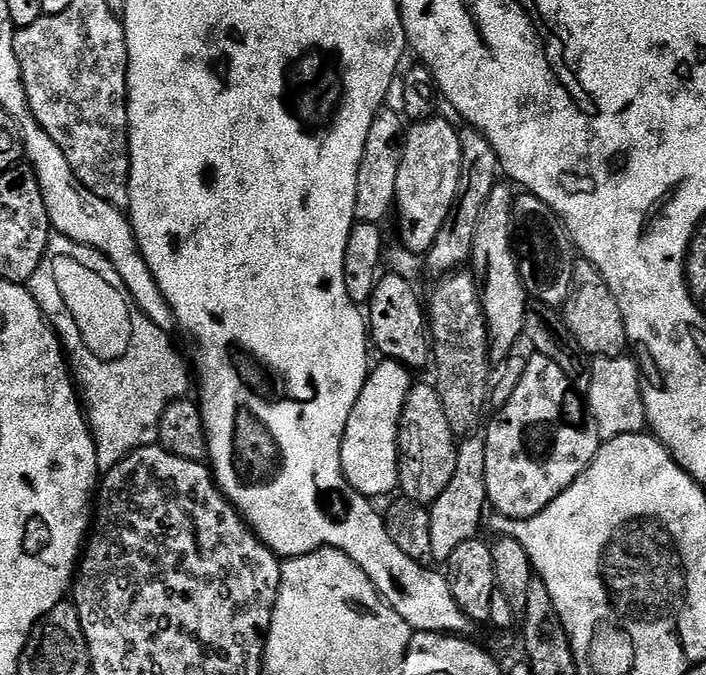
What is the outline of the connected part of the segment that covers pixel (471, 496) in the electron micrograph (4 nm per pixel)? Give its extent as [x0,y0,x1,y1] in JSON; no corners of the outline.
[427,443,488,562]

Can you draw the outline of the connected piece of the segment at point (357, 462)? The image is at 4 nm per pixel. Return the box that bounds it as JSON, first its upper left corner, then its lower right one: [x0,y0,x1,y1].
[342,359,414,498]

